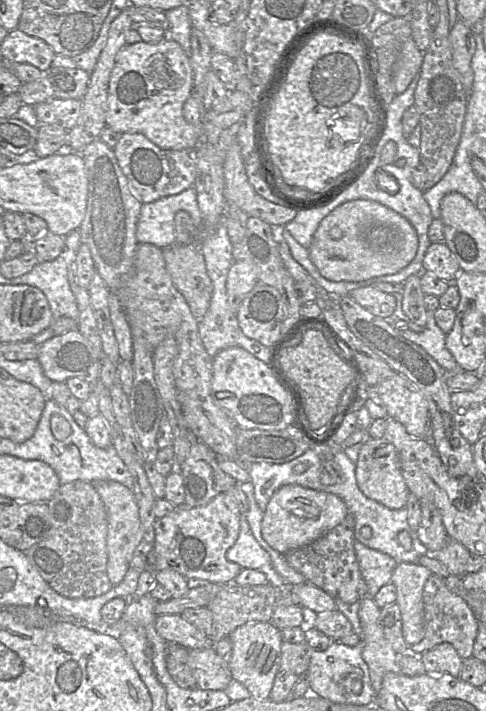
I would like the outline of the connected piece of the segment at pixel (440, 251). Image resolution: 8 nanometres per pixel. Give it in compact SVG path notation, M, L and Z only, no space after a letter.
M434 242L426 250L423 271L430 272L448 283L454 283L461 269L446 243Z

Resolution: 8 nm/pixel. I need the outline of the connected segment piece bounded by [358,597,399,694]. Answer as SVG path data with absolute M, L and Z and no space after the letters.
M363 597L359 601L358 616L364 633L362 656L369 667L372 688L376 694L381 689L386 673L399 672L399 655L384 636L380 609L373 598Z

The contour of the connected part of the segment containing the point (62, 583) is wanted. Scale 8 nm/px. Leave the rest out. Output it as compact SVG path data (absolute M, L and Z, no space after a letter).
M86 481L61 485L47 502L50 529L47 536L25 551L31 565L58 594L70 598L93 598L112 587L107 576L107 512L94 486Z

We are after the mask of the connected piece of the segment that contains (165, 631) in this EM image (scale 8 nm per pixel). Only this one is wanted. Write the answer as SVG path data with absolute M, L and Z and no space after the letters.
M161 614L155 620L157 633L168 644L179 644L187 649L205 649L214 647L215 642L185 620L181 614Z

